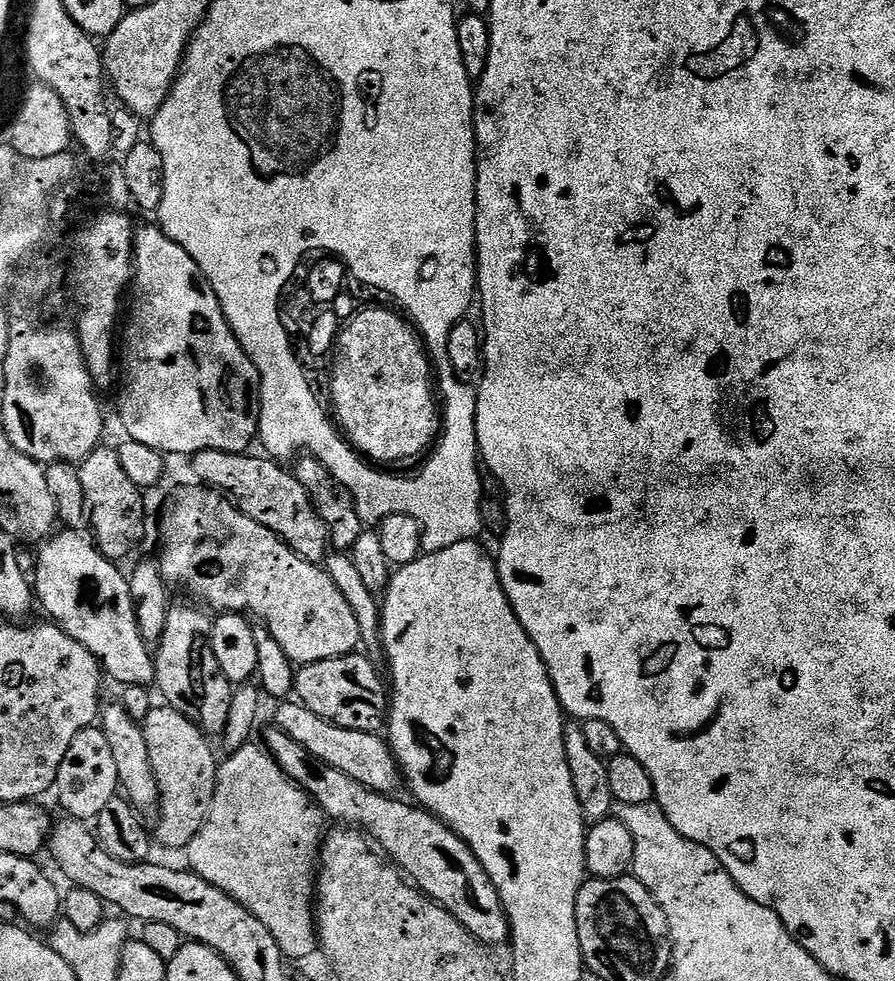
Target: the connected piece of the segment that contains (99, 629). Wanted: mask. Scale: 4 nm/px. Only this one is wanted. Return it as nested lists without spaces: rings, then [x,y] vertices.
[[[60,530],[39,545],[34,576],[34,600],[44,607],[49,621],[61,632],[78,642],[99,662],[101,669],[120,686],[136,685],[148,688],[156,683],[156,666],[153,653],[139,632],[136,622],[136,601],[131,596],[129,577],[119,572],[117,565],[107,560],[87,535],[76,530]]]

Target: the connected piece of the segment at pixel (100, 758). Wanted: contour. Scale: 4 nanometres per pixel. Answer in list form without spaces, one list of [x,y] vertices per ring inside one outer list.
[[[93,726],[82,730],[74,742],[66,750],[66,758],[62,758],[62,766],[58,766],[58,774],[54,785],[54,797],[65,808],[67,815],[73,820],[82,820],[85,822],[95,821],[98,814],[102,814],[111,800],[117,799],[118,789],[118,770],[115,769],[114,757],[111,755],[110,742],[106,742],[104,729],[99,726]]]

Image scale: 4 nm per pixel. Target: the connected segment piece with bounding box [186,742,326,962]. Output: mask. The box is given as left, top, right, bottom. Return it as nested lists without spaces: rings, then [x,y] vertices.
[[[247,743],[244,748],[229,755],[224,760],[225,764],[223,761],[219,765],[210,814],[186,849],[187,867],[210,886],[220,888],[234,902],[248,908],[254,918],[270,930],[285,961],[293,962],[318,948],[314,901],[320,845],[326,835],[326,817],[308,793],[289,780],[271,755],[257,744]]]

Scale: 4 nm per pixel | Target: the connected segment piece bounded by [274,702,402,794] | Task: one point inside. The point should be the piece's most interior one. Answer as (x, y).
(365, 756)

